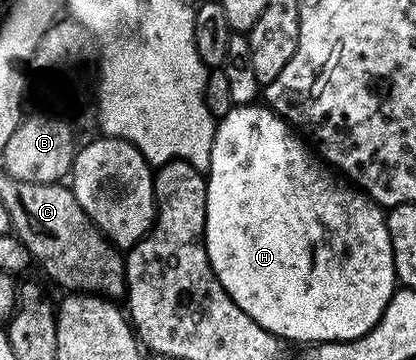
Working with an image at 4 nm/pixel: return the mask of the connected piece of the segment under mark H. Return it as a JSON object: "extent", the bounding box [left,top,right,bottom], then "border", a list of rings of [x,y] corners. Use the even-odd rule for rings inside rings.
{"extent":[206,105,397,344],"border":[[[234,105],[226,116],[218,119],[215,127],[215,143],[211,149],[211,165],[209,173],[206,175],[207,251],[209,252],[209,260],[213,264],[213,272],[217,276],[217,280],[221,280],[225,292],[229,292],[231,299],[254,322],[261,324],[261,328],[265,328],[276,338],[286,340],[288,343],[290,343],[289,341],[299,342],[298,344],[351,342],[354,338],[365,336],[375,327],[377,320],[381,320],[389,300],[395,295],[397,289],[393,248],[391,247],[391,237],[387,231],[387,219],[384,211],[378,202],[372,202],[366,194],[352,188],[346,181],[340,180],[336,171],[292,129],[285,119],[280,118],[271,109],[270,105],[259,105]]]}

